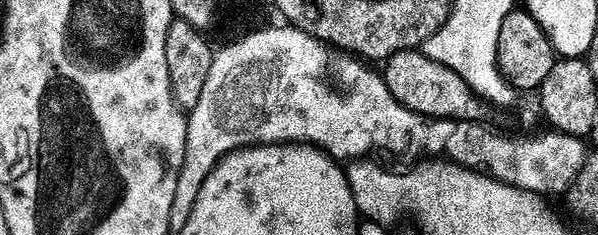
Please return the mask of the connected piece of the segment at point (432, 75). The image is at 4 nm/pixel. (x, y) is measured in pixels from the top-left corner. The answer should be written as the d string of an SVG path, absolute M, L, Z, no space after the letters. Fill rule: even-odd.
M414 50L411 52L400 52L384 61L383 75L385 85L391 90L394 98L407 110L411 110L417 116L424 116L430 121L456 120L458 122L476 121L476 116L483 109L482 101L447 66L427 58L424 51Z

